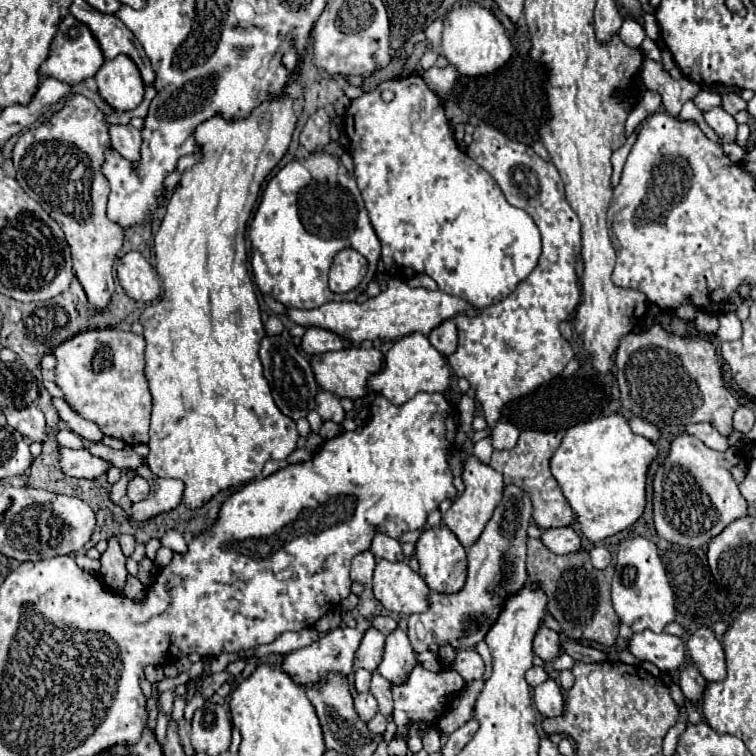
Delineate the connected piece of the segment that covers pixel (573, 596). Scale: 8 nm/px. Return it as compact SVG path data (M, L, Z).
M527 540L527 572L533 588L547 594L547 610L561 624L561 634L567 640L593 640L603 646L613 646L617 640L619 618L611 606L611 578L615 568L595 570L589 562L589 552L579 550L567 556L549 552L541 540Z

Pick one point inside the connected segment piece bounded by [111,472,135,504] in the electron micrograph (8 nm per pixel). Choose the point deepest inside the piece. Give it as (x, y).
(118, 489)

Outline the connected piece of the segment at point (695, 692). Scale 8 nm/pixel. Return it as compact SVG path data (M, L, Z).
M693 662L685 664L681 670L679 670L679 688L683 690L683 694L691 700L691 702L699 702L701 700L701 694L705 690L705 684L707 680L701 676L701 672L697 670L697 666Z

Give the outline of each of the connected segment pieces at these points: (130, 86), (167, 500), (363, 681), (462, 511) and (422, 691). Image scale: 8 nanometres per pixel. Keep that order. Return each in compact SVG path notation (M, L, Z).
M117 56L107 60L95 74L101 98L117 112L129 112L143 100L143 80L129 56Z
M145 464L139 466L135 470L139 476L143 476L149 484L151 484L151 492L143 502L131 504L125 514L127 520L135 520L135 522L145 522L149 518L155 518L163 512L169 512L173 508L179 506L181 502L181 494L183 494L183 482L181 480L165 480L165 478L157 478Z
M357 670L355 672L355 688L357 692L367 692L369 684L371 684L371 672L369 670Z
M469 456L463 466L463 482L465 482L465 492L459 494L453 506L443 514L443 522L459 538L463 546L471 546L479 540L479 534L483 532L483 526L489 522L491 514L495 512L495 506L499 506L505 484L503 484L503 476L497 470L493 470L487 464L481 464L475 456Z
M417 664L405 684L393 686L393 700L395 700L393 718L397 722L397 730L399 732L405 732L407 730L407 724L409 722L415 722L415 720L431 722L431 714L441 716L445 712L445 706L451 700L451 696L455 692L459 692L463 686L465 686L463 678L457 672L449 670L449 668L445 668L441 674L433 674L433 672L429 672L429 670L425 670L423 666Z

